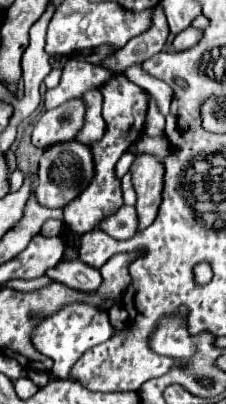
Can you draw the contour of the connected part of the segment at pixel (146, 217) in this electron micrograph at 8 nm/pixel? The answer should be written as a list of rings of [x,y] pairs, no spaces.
[[[138,154],[132,162],[132,182],[138,194],[136,210],[140,218],[140,230],[150,226],[158,214],[158,206],[162,204],[162,178],[164,166],[162,160],[152,154]]]

